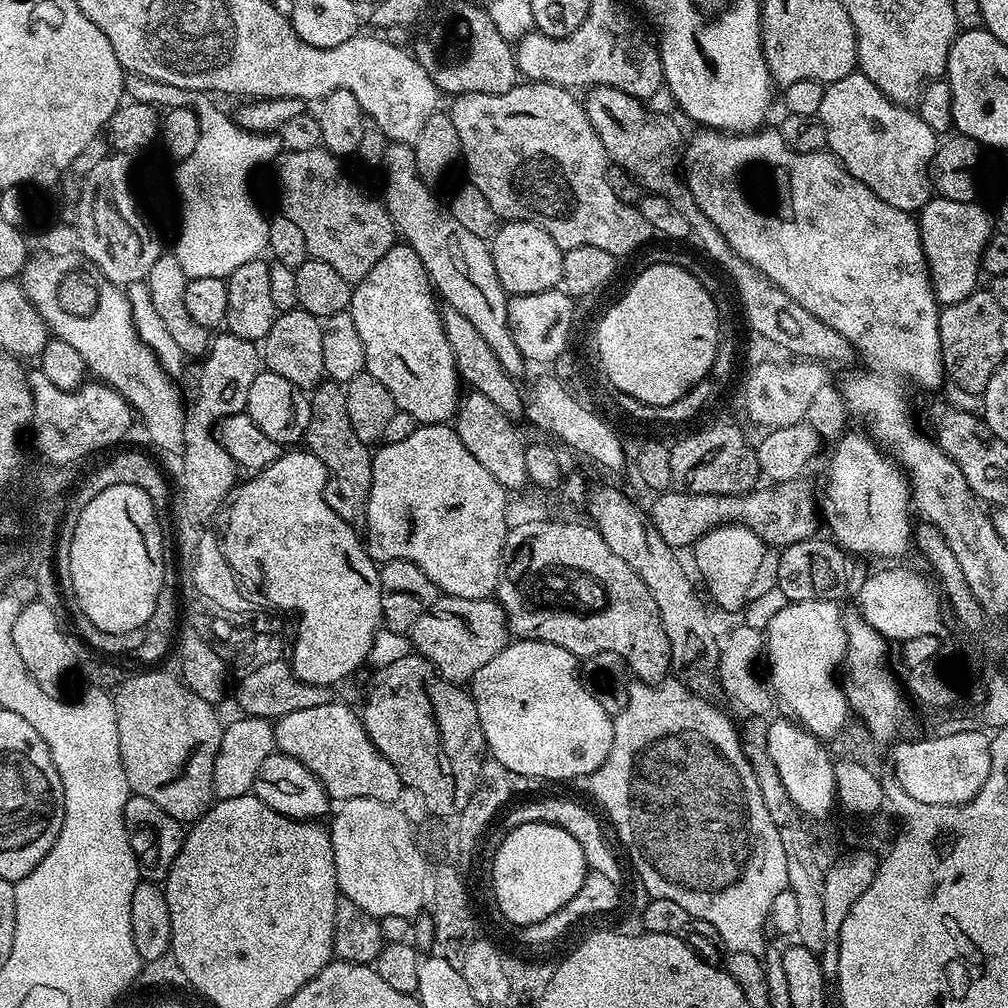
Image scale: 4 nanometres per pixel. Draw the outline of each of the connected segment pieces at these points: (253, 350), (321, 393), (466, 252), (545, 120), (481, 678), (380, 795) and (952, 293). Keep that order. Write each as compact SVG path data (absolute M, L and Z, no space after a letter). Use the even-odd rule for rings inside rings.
M220 330L209 339L208 351L202 357L202 363L200 381L196 384L196 401L187 405L184 414L184 447L178 463L185 510L196 516L212 516L216 507L229 499L238 484L238 466L220 445L216 431L221 420L245 411L250 386L262 371L262 356L253 341Z
M325 378L317 388L311 389L310 426L306 426L303 443L307 451L313 452L328 468L330 479L324 497L330 510L337 512L350 525L363 525L368 518L373 453L369 445L354 434L354 426L350 426L343 384Z
M389 141L380 166L384 170L382 202L405 243L414 249L418 258L421 258L423 268L427 270L428 279L432 281L435 291L449 307L461 311L477 327L478 334L481 334L482 338L485 338L489 343L490 348L494 350L498 362L502 363L502 368L513 378L520 378L524 367L526 367L526 361L524 355L518 350L518 346L515 345L508 326L508 301L510 298L498 279L489 243L478 238L476 234L471 233L466 226L463 226L462 222L455 218L451 207L445 201L443 203L433 193L435 191L421 178L421 175L418 174L417 156L413 145Z
M520 82L504 94L462 93L457 95L451 101L453 104L452 108L450 107L450 115L454 122L454 130L458 130L462 168L464 164L465 170L468 171L467 183L474 185L478 190L482 190L486 202L490 202L490 206L494 206L494 210L500 215L501 221L525 220L531 224L536 224L542 230L546 230L546 234L550 234L550 238L554 238L554 242L558 242L558 246L565 250L574 246L598 246L598 250L606 250L606 254L623 258L627 252L642 247L647 242L648 236L653 235L653 230L646 222L646 218L642 218L639 207L622 202L618 198L618 194L614 194L614 190L608 181L610 161L606 150L602 146L594 126L590 126L590 120L586 118L583 103L577 97L575 100L572 96L575 95L567 88L559 88L556 84L539 82Z
M513 639L505 644L503 650L498 654L494 654L494 658L490 658L490 662L486 662L486 666L482 666L473 674L470 681L470 695L478 710L478 722L482 726L484 742L491 759L502 762L502 766L506 766L506 770L514 770L514 774L534 776L541 782L572 780L575 776L587 778L592 775L594 770L598 770L598 766L602 766L602 762L606 762L606 758L610 754L610 746L614 738L613 717L608 716L606 710L602 710L602 706L598 706L598 698L594 698L594 694L590 694L590 690L584 684L581 673L578 671L578 658L574 654L570 654L570 650L562 650L562 646L554 646L545 640Z
M333 702L322 706L310 706L310 710L294 710L294 714L286 714L275 721L276 743L275 747L285 756L302 762L322 782L322 786L328 791L333 801L343 802L354 798L374 798L378 802L396 804L399 801L400 792L405 791L404 784L400 780L398 770L382 758L382 754L370 742L370 734L366 734L361 713L344 704Z
M937 195L928 201L918 213L922 250L926 254L928 273L932 279L932 289L941 305L962 302L974 291L982 277L984 247L994 234L994 216L980 205L954 202L950 198Z

